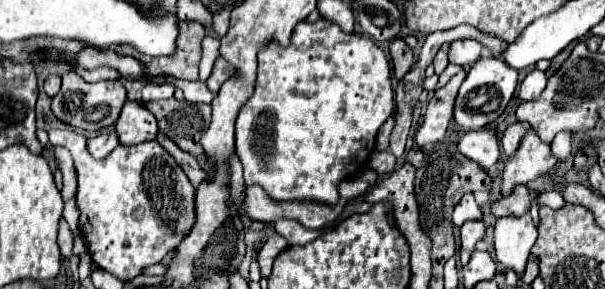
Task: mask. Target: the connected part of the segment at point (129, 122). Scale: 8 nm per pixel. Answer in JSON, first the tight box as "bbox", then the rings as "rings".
{"bbox":[116,101,158,145],"rings":[[[126,101],[116,121],[116,133],[122,145],[138,145],[156,139],[158,123],[142,103]]]}

